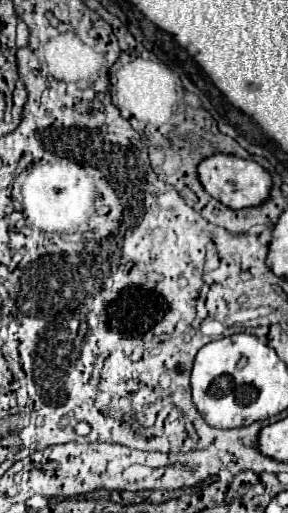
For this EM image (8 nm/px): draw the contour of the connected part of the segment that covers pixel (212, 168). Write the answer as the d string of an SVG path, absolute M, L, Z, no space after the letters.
M214 154L198 166L198 176L206 192L210 192L210 196L214 196L216 200L220 200L224 206L232 210L262 206L264 202L270 200L272 176L254 160L242 160L230 154Z

